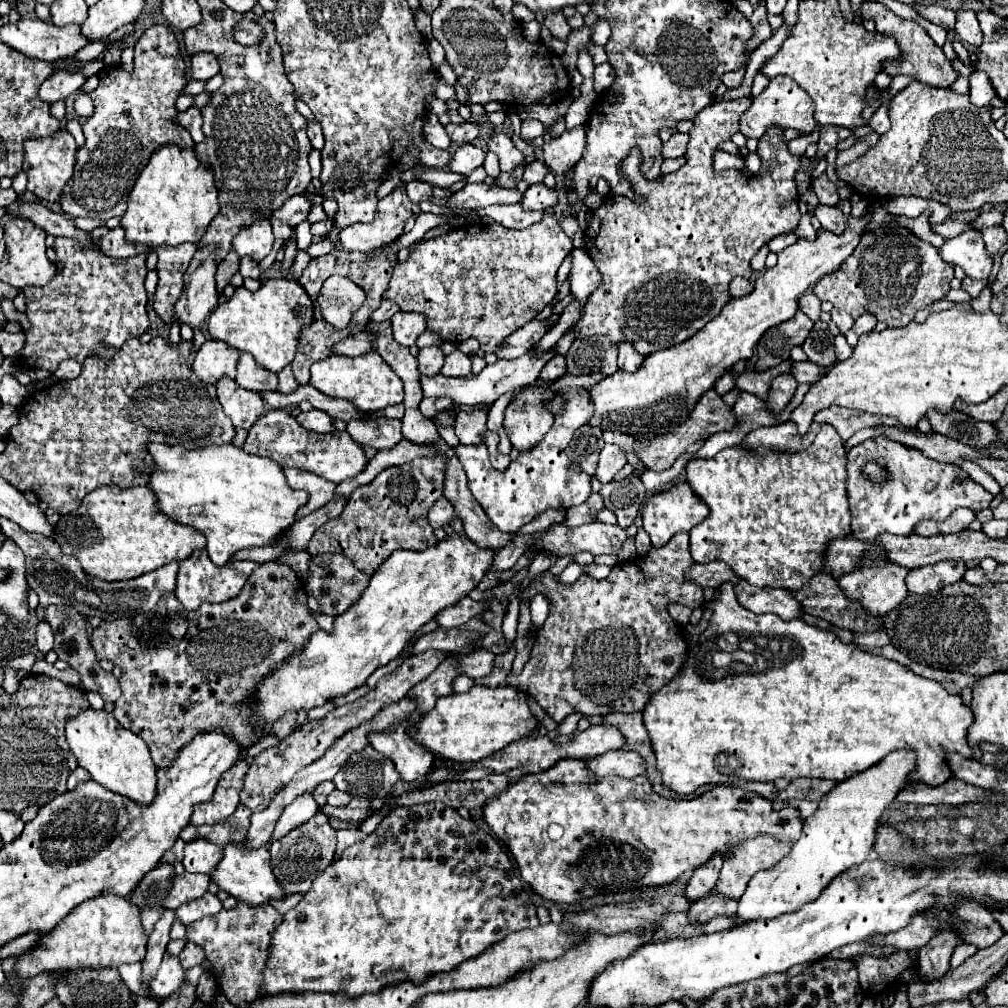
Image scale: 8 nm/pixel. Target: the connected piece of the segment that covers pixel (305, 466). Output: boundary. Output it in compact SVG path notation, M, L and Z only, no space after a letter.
M275 409L275 411L265 413L263 417L259 417L259 421L247 433L243 451L261 455L261 457L271 457L281 467L287 465L287 467L311 471L333 483L341 483L341 479L355 477L357 473L363 471L363 467L367 463L363 447L357 441L353 441L347 431L333 431L327 435L309 431L309 429L301 427L297 423L297 419L283 409Z

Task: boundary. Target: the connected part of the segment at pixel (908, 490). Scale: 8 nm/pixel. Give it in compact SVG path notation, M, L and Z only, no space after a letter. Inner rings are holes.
M887 437L867 439L847 453L847 491L849 491L849 507L853 513L851 533L855 539L869 543L867 557L873 561L885 561L887 555L877 545L877 535L893 533L893 535L911 535L915 525L925 519L945 521L959 507L969 507L973 511L983 511L993 501L993 495L985 491L979 483L975 483L967 471L957 465L933 463L933 459L925 459L917 449L905 447ZM869 461L877 461L887 471L887 479L881 485L869 483L865 479L863 467Z

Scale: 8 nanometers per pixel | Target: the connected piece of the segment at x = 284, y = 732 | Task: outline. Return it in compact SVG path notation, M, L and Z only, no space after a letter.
M287 713L283 719L279 719L279 721L275 723L275 727L273 727L273 731L271 731L271 733L275 733L279 739L287 737L289 733L293 733L295 719L297 719L297 715L295 715L295 713Z

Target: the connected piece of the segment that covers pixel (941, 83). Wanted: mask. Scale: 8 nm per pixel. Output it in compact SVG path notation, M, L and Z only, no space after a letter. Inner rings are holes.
M863 1L861 3L861 19L873 19L877 33L881 33L885 37L893 37L897 41L897 45L901 47L901 59L893 59L893 61L883 63L885 71L891 77L895 77L895 75L915 75L921 83L937 85L937 87L943 87L943 89L947 89L957 79L957 73L951 69L951 63L943 55L943 49L935 45L935 41L929 37L929 33L919 23L897 17L891 9L887 9L879 1ZM891 65L893 65L893 69L889 69Z

